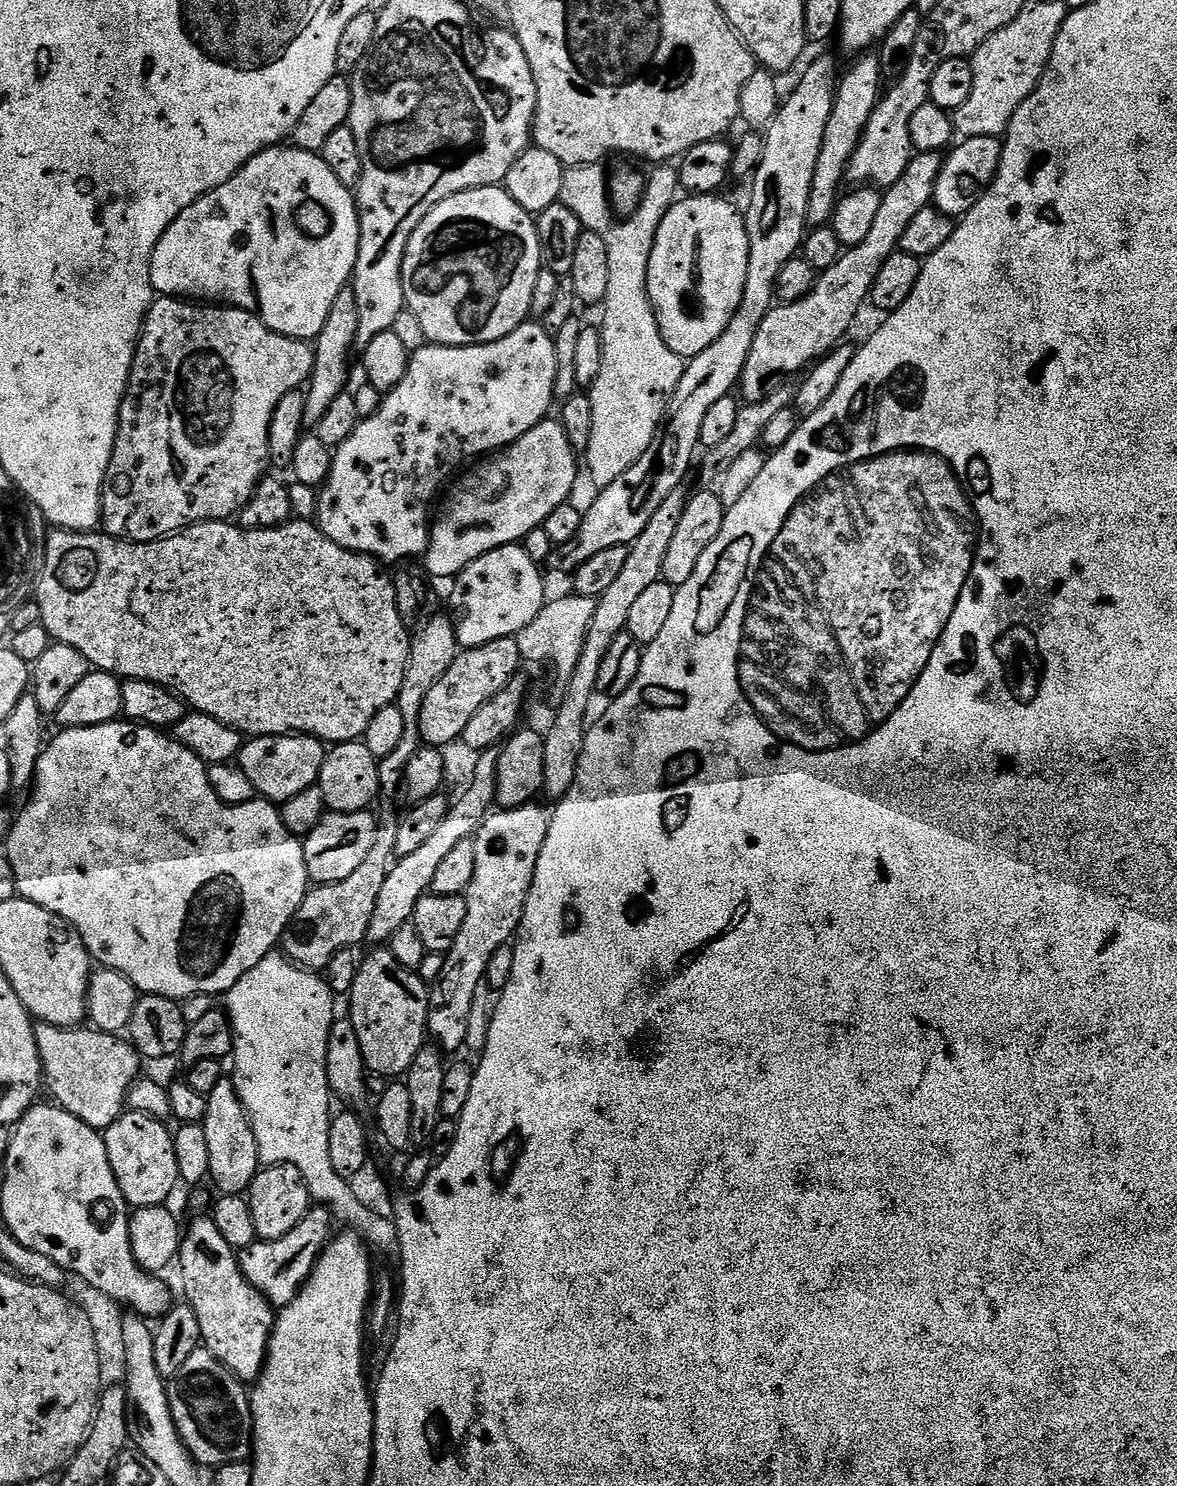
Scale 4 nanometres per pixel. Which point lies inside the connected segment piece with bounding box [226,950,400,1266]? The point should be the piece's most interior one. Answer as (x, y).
(281, 1014)

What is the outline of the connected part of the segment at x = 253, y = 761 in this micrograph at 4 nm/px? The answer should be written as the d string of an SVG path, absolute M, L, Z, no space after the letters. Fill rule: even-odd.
M257 736L245 739L240 748L238 766L242 774L254 782L254 790L263 799L282 806L294 798L294 794L302 794L302 790L313 787L319 781L325 755L325 741L316 736Z

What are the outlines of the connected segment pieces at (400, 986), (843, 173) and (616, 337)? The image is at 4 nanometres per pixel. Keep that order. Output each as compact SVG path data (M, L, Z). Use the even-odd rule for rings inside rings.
M372 950L368 957L359 961L353 988L350 993L352 1013L350 1019L362 1044L362 1058L369 1073L383 1078L400 1078L407 1073L414 1062L418 1050L425 1047L428 1030L429 985L420 979L411 968L404 968L387 950Z
M860 54L853 60L856 61L845 72L843 69L839 77L834 106L830 110L830 122L826 122L822 150L818 154L818 162L814 168L814 182L808 211L808 223L812 226L824 226L831 221L834 210L840 203L842 195L840 187L846 184L848 166L852 162L854 150L858 150L858 142L866 130L866 122L870 122L870 114L874 114L886 84L886 74L882 70L879 55Z
M580 164L577 168L568 168L562 182L561 201L580 219L581 225L589 232L599 232L606 242L606 254L610 258L610 282L606 285L606 299L602 305L604 324L600 328L602 346L602 370L598 370L598 378L592 383L590 395L594 406L594 434L590 434L590 446L586 453L586 476L596 483L597 489L610 486L614 478L622 478L642 454L654 442L656 433L660 431L672 403L672 395L676 393L678 382L684 373L685 361L666 342L660 333L652 303L648 297L648 267L650 254L654 250L654 242L658 234L658 226L662 226L662 218L678 199L681 191L680 174L672 166L656 166L646 180L646 191L640 208L634 215L627 217L620 224L612 224L614 212L610 207L608 180L606 172L600 164Z

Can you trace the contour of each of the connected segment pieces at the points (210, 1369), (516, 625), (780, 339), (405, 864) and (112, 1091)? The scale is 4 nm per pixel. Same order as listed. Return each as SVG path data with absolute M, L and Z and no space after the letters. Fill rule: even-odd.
M203 1346L196 1348L194 1354L186 1358L182 1370L178 1370L178 1374L167 1381L167 1386L168 1401L176 1429L197 1464L201 1466L209 1464L209 1469L215 1470L230 1462L245 1462L251 1457L252 1405L249 1393L245 1385L237 1380L222 1362L218 1362L218 1358L214 1358L209 1348Z
M507 544L498 550L482 554L455 577L452 588L452 624L456 627L456 642L461 649L477 648L498 638L513 638L534 618L546 602L541 565L533 562L520 544Z
M922 152L913 155L910 166L906 166L906 174L898 178L882 195L882 207L874 221L870 234L858 246L847 249L830 270L819 273L816 284L798 302L780 304L766 314L762 326L758 326L758 334L754 338L754 346L750 346L750 354L746 358L746 366L740 375L738 392L747 403L762 402L771 392L781 388L781 381L772 380L775 376L792 376L803 373L805 369L821 360L827 352L832 351L852 328L860 307L869 299L874 278L878 278L878 270L882 270L882 262L890 258L899 249L902 233L910 221L926 210L932 203L932 195L938 182L938 174L942 156L939 152Z
M489 750L481 752L475 757L476 769L472 772L472 781L468 789L457 800L451 801L446 818L438 825L438 831L414 854L401 856L393 863L391 870L386 874L386 882L382 882L382 891L378 894L378 903L374 906L374 914L370 917L367 943L372 946L384 946L392 939L394 930L402 930L402 926L411 924L412 915L418 906L418 902L429 895L434 873L438 871L438 865L446 859L446 854L458 846L458 842L470 840L475 837L480 824L485 816L493 811L496 804L496 775L498 774L499 751Z
M37 1023L36 1045L43 1087L48 1087L57 1105L97 1130L110 1127L124 1115L128 1091L141 1075L142 1065L140 1053L127 1039L111 1032L97 1032L88 1026L61 1030L58 1026Z

